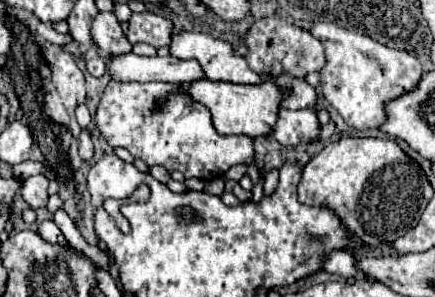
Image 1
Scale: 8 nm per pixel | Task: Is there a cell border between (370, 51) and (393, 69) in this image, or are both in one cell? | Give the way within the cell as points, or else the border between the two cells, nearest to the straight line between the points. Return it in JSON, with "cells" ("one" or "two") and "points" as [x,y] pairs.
{"cells":"one","points":[[392,65]]}

